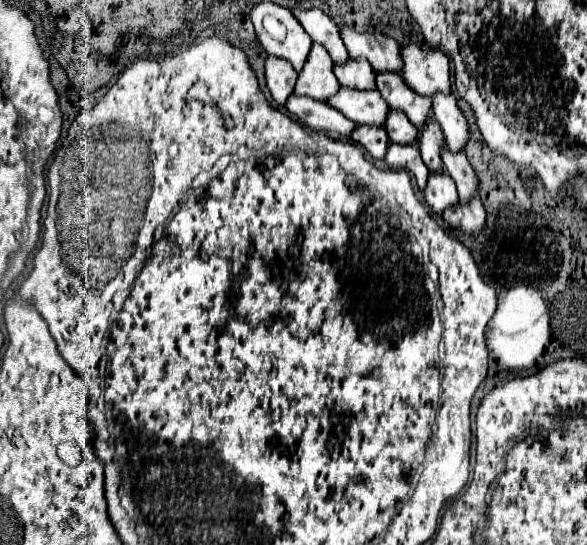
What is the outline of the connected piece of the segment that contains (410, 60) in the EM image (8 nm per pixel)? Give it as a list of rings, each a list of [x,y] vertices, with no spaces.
[[[415,44],[401,48],[405,68],[403,80],[421,96],[451,94],[449,56],[441,50],[423,50]]]

